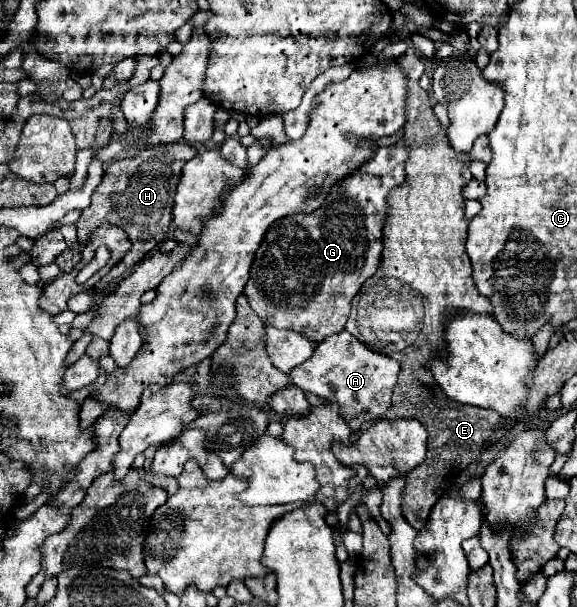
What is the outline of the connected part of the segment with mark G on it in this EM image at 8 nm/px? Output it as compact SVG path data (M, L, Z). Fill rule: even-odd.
M397 141L393 147L379 147L375 157L359 167L343 183L335 185L319 207L311 215L289 215L275 221L251 265L251 277L245 285L245 295L251 309L275 329L291 329L309 337L313 343L321 343L327 335L345 329L351 299L359 293L361 285L377 271L383 251L383 221L387 217L387 191L405 181L405 159L407 149Z

